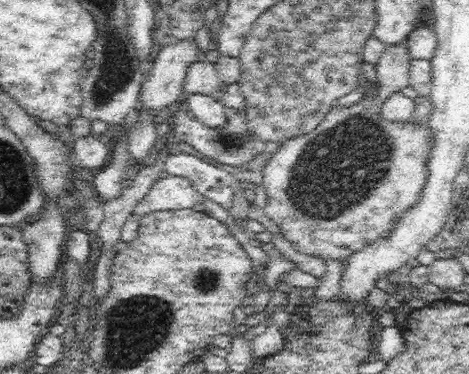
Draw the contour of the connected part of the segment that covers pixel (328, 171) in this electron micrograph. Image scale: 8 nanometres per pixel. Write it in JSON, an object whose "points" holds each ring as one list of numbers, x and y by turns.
{"points":[[404,43,386,45,375,65,378,80,372,85,376,92,373,96,366,93,353,106,338,104,332,107,322,123,311,133,295,136,281,143,264,165,263,180,260,183,267,195,264,213,276,223,283,237,300,253,318,256,325,261,346,260,355,251,384,237,394,222,420,199,428,175,427,163,434,139,430,128,427,124,414,124,414,121,386,121,380,115,383,101,409,85,410,61]]}

